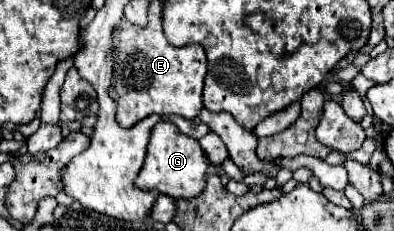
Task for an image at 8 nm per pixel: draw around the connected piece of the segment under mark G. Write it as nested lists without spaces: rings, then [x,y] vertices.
[[[159,122],[151,130],[151,142],[147,146],[145,164],[135,180],[135,184],[143,190],[159,190],[171,198],[197,198],[205,190],[209,162],[199,146],[199,142],[191,136],[181,134],[173,122]]]

